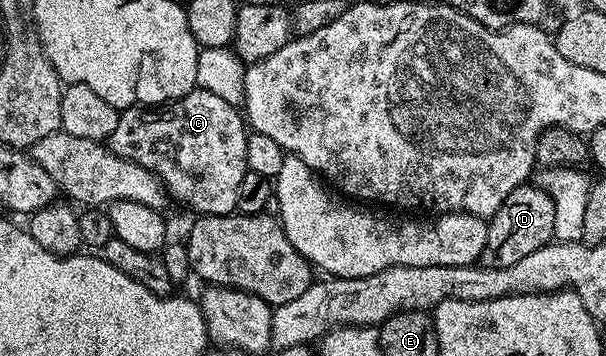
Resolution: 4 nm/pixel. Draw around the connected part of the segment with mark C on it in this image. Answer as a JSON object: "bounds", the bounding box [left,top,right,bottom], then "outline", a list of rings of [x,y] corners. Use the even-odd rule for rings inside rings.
{"bounds":[108,89,248,215],"outline":[[[195,89],[165,105],[135,105],[125,108],[118,116],[116,129],[112,129],[108,146],[120,158],[151,171],[161,180],[171,200],[179,199],[184,206],[191,207],[194,213],[233,215],[236,211],[236,188],[248,170],[247,134],[248,124],[243,112],[235,104],[224,101],[224,97],[216,97],[216,93]]]}

